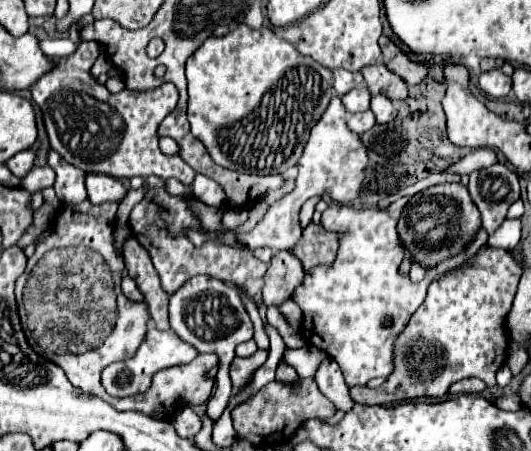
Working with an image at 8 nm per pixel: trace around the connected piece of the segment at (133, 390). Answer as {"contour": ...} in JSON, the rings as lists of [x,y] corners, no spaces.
{"contour":[[[150,328],[148,334],[146,334],[146,338],[144,338],[144,342],[138,348],[138,352],[130,360],[114,362],[112,366],[108,366],[102,372],[102,386],[106,388],[106,392],[110,392],[110,396],[118,396],[118,398],[134,396],[134,394],[140,394],[140,392],[144,392],[144,390],[150,388],[152,376],[158,370],[180,366],[180,364],[188,364],[196,356],[198,356],[198,350],[194,346],[186,344],[184,340],[180,340],[176,334],[172,334],[172,330],[160,332],[156,328]]]}

